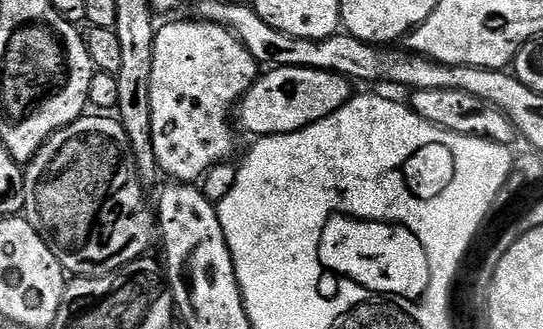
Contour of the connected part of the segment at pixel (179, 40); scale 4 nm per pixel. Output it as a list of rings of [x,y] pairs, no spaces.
[[[190,17],[186,23],[169,23],[166,27],[157,27],[151,61],[151,141],[157,166],[164,174],[166,171],[170,175],[170,180],[196,184],[216,163],[224,163],[230,158],[234,131],[231,112],[258,74],[259,64],[255,57],[247,53],[232,31],[217,23],[203,23]]]

